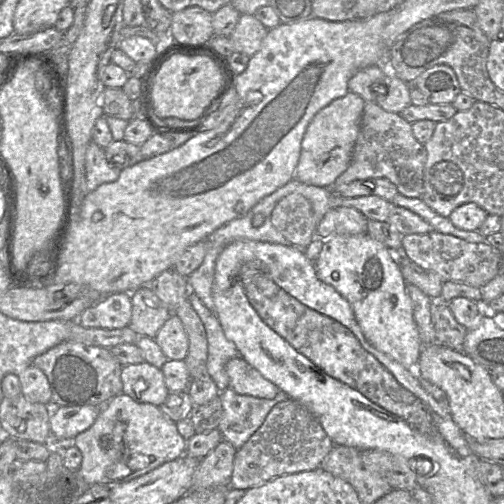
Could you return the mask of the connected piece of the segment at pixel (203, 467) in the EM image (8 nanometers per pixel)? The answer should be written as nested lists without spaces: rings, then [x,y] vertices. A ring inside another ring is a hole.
[[[222,439],[207,456],[200,460],[189,492],[213,487],[230,487],[236,450]]]

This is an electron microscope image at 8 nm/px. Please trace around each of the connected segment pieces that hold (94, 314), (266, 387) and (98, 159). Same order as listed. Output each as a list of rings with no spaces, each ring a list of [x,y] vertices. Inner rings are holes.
[[[130,293],[110,294],[83,311],[77,322],[85,328],[120,329],[129,325],[131,311]]]
[[[241,356],[232,358],[225,365],[229,378],[228,387],[239,395],[273,399],[279,388],[264,378]]]
[[[91,141],[85,157],[86,189],[93,192],[100,185],[111,183],[119,178],[121,170],[111,165],[103,148]]]

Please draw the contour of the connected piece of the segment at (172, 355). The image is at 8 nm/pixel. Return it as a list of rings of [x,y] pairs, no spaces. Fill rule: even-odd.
[[[174,314],[165,321],[154,341],[168,360],[184,360],[188,353],[188,336],[181,320]]]

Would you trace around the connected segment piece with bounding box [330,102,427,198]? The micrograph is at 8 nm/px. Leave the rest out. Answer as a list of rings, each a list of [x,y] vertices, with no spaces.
[[[366,102],[350,164],[330,189],[336,193],[342,185],[357,180],[385,178],[396,186],[399,194],[407,198],[421,198],[426,159],[425,146],[414,137],[411,123],[400,114],[383,110],[375,102]]]

